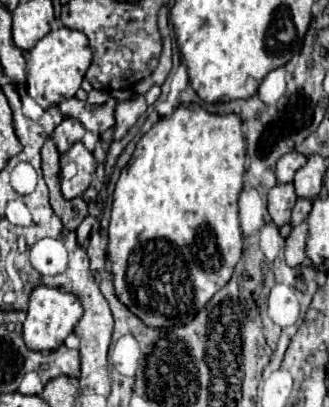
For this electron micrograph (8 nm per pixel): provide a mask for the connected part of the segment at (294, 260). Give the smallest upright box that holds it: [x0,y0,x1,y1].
[284,222,308,266]

